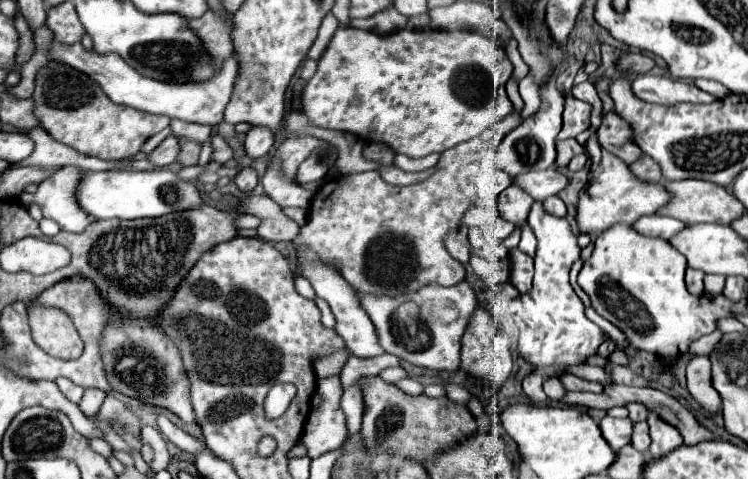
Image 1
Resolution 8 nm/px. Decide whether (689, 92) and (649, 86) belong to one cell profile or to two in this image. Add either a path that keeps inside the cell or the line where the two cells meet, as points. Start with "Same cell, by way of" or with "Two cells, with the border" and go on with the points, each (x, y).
Same cell, by way of (669, 93)

